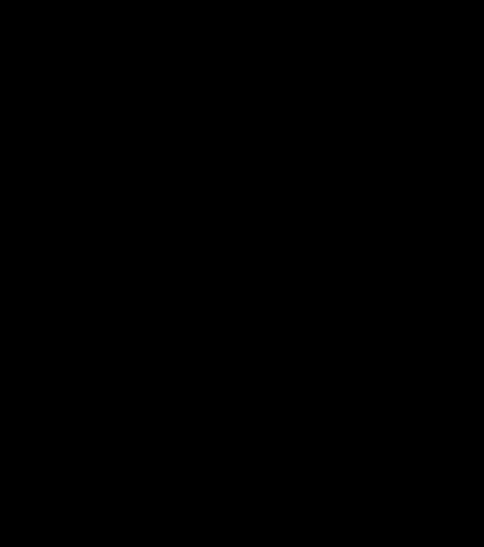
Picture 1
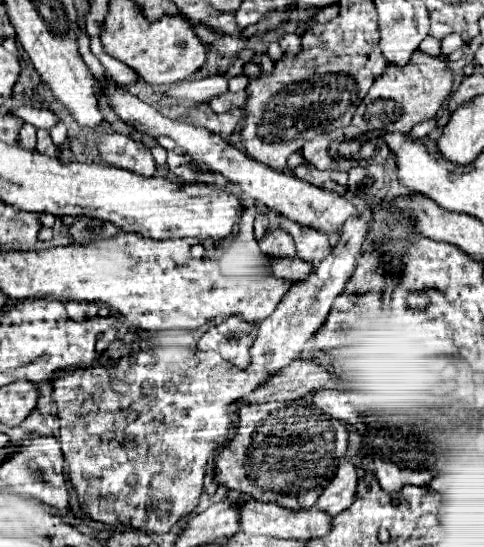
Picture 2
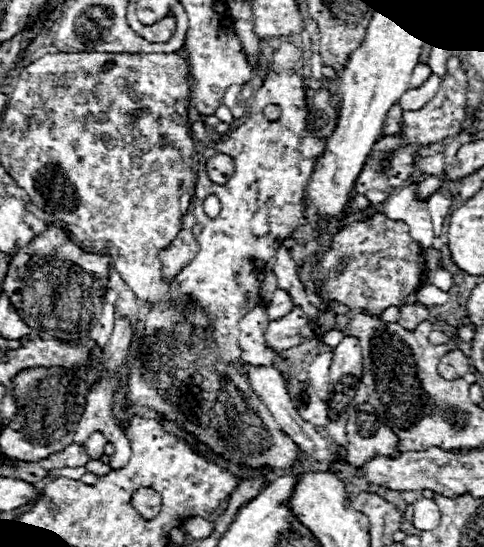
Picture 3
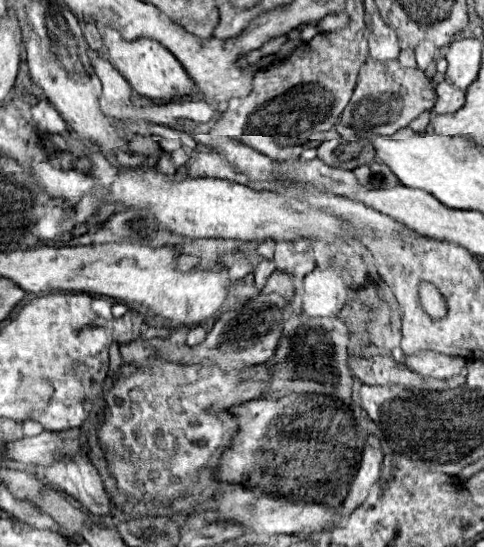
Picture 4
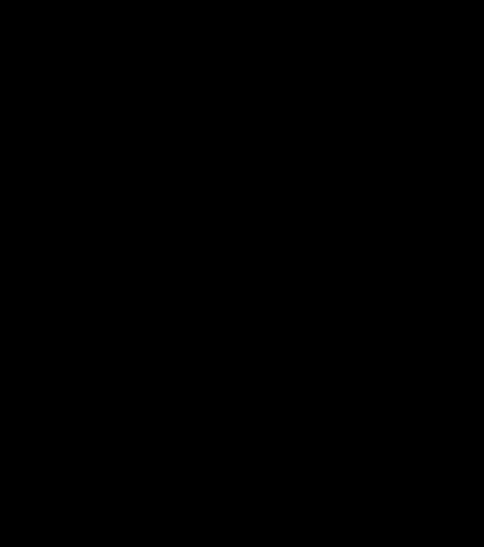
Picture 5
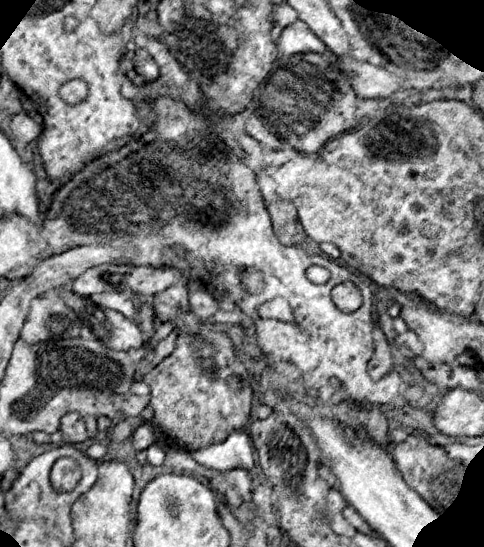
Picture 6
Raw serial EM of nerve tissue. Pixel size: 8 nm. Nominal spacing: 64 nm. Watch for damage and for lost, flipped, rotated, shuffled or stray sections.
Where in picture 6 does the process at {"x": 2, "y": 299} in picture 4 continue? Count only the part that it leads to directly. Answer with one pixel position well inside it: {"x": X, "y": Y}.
{"x": 461, "y": 412}

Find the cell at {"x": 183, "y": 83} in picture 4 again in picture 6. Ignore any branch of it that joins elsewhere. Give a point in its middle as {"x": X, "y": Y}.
{"x": 179, "y": 537}

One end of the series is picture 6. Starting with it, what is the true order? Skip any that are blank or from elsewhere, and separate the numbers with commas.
6, 3, 2, 4

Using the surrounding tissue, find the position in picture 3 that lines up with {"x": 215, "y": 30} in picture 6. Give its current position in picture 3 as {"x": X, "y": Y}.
{"x": 31, "y": 399}

